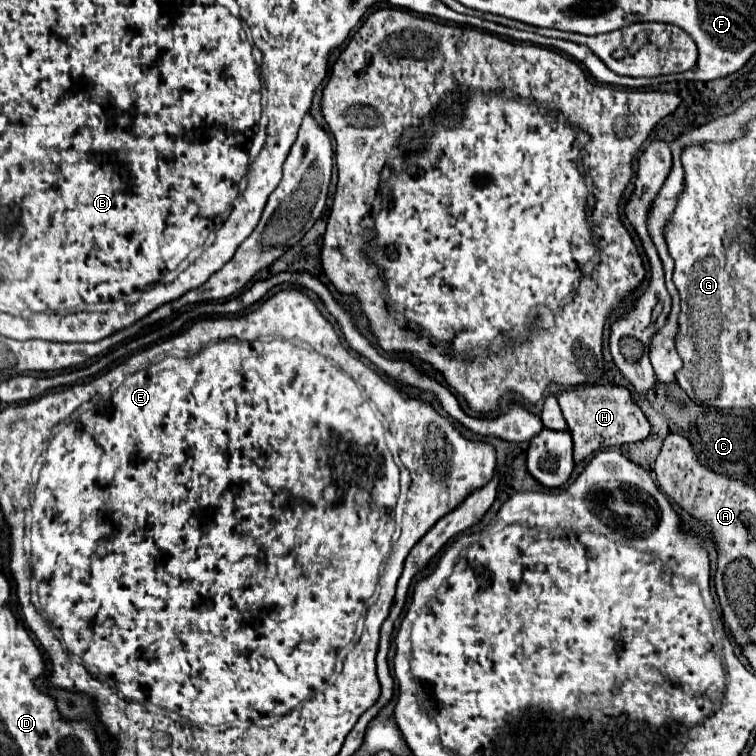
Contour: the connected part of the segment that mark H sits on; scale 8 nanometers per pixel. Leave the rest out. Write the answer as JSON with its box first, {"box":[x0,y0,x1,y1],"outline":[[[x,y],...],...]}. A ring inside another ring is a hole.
{"box":[558,385,650,463],"outline":[[[584,385],[558,395],[562,415],[574,441],[574,461],[582,463],[588,455],[606,447],[642,441],[650,435],[650,423],[622,385]]]}

